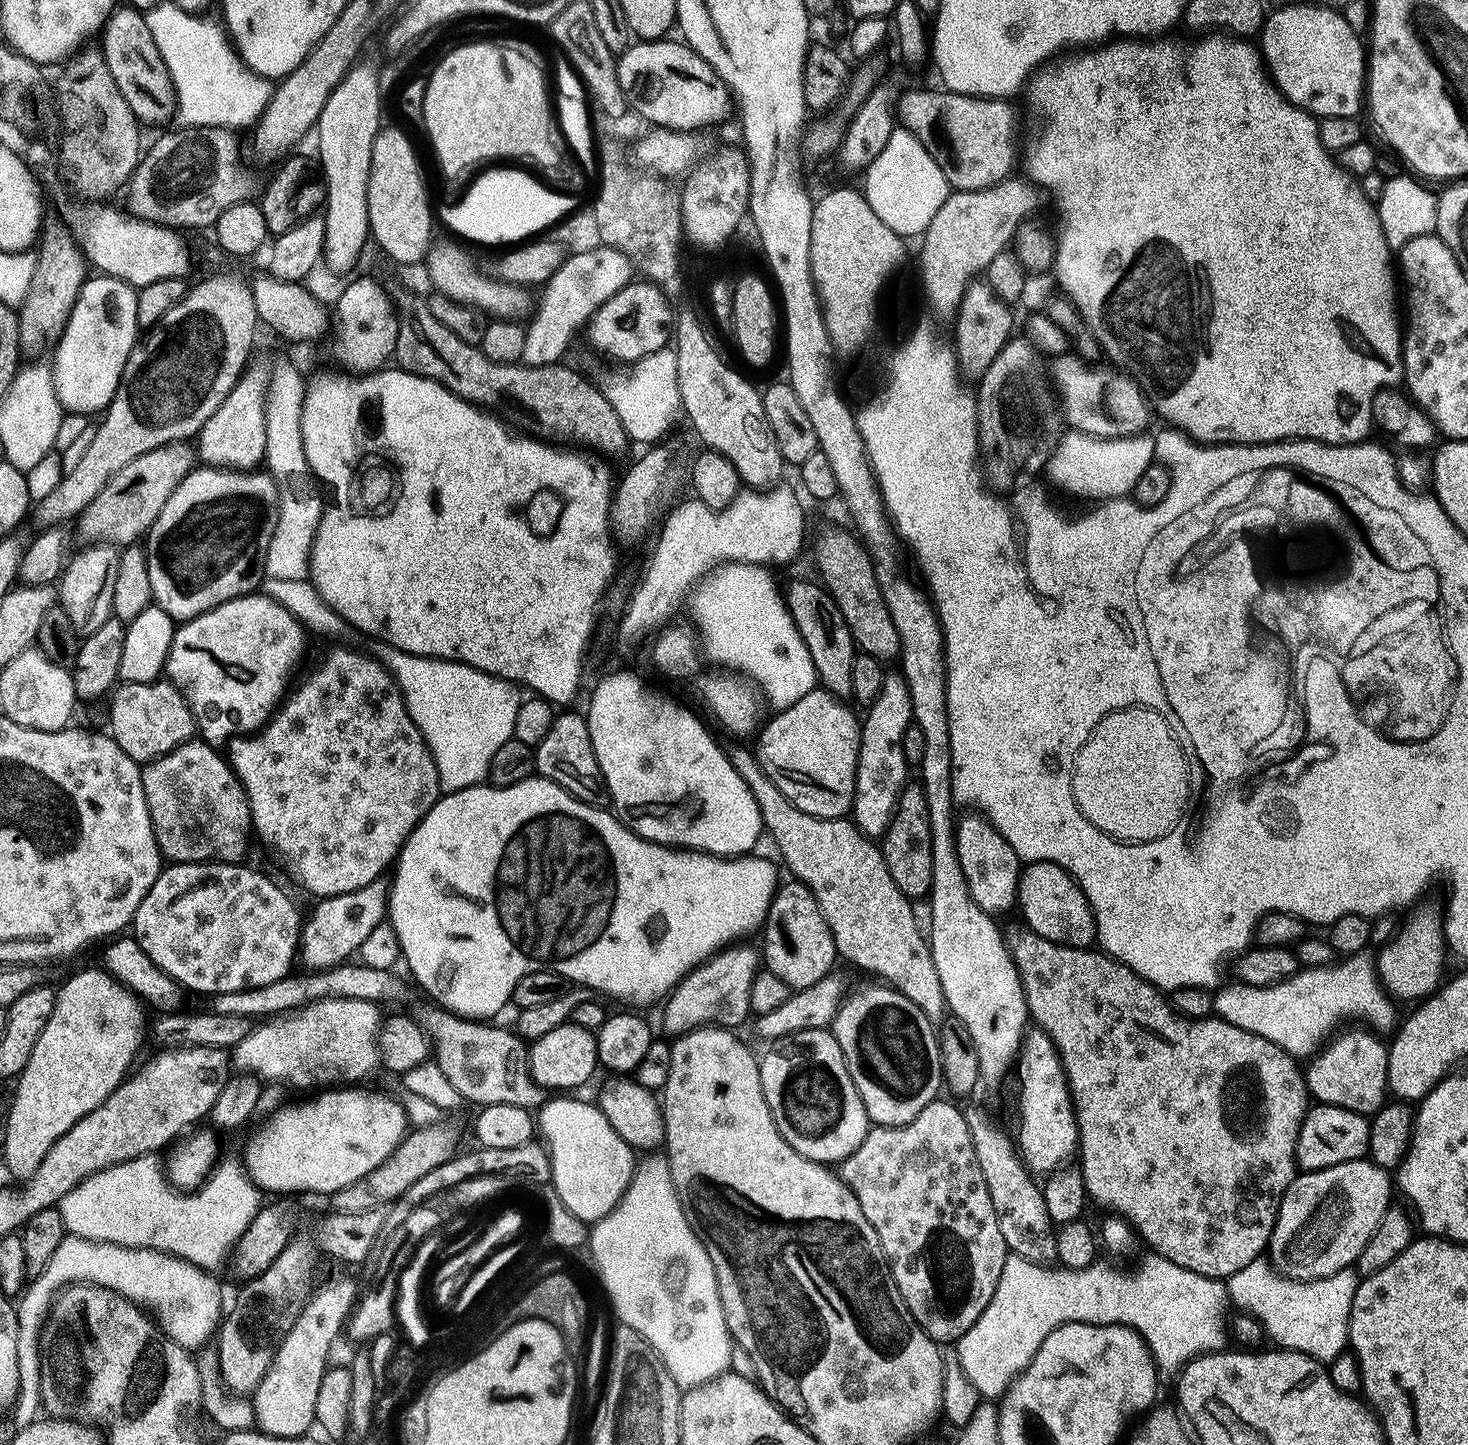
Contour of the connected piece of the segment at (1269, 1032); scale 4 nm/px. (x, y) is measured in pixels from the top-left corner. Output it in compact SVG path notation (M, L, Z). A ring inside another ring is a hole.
M1345 955L1339 962L1321 968L1301 968L1286 982L1278 982L1269 988L1255 988L1239 982L1231 982L1232 984L1228 985L1225 983L1212 997L1212 1011L1219 1019L1230 1022L1242 1030L1250 1030L1250 1034L1258 1034L1274 1042L1297 1058L1311 1057L1341 1027L1340 1020L1356 1019L1352 1021L1363 1022L1372 1030L1388 1027L1391 1029L1397 1023L1397 1005L1381 986L1373 957L1366 955Z

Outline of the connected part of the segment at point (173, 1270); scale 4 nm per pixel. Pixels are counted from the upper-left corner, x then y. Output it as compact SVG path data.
M66 1234L43 1272L29 1281L16 1304L19 1394L10 1412L12 1426L15 1429L25 1428L39 1415L42 1406L40 1332L52 1301L61 1288L70 1284L94 1284L113 1289L128 1300L149 1307L160 1328L172 1341L196 1352L209 1338L211 1341L224 1316L222 1290L213 1276L213 1273L164 1251L94 1242Z

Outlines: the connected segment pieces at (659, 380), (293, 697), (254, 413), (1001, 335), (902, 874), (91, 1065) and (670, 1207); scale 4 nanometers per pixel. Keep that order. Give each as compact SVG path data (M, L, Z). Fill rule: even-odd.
M671 347L663 348L662 350L658 350L653 352L653 354L647 355L646 358L642 358L638 360L631 368L633 368L629 373L626 372L624 374L620 374L618 372L614 374L606 374L604 375L600 380L597 379L596 385L599 391L602 394L606 395L606 400L610 402L611 406L614 408L614 410L618 413L618 418L622 421L623 429L626 430L629 439L633 442L642 442L644 443L644 446L648 446L654 443L657 443L660 439L670 428L670 426L673 424L674 420L679 418L682 412L682 402L681 402L681 394L678 390L678 370L677 370L677 356L675 349L672 349Z
M336 646L332 653L301 682L285 695L281 705L272 713L268 723L258 732L235 737L226 745L226 756L232 770L239 778L244 792L248 795L248 805L252 811L252 826L255 835L268 848L273 848L280 855L282 863L288 867L288 872L308 892L313 892L316 898L350 894L350 890L358 890L385 875L384 871L393 867L394 861L400 855L408 836L422 822L422 818L440 799L440 779L432 752L424 741L424 735L410 718L404 705L404 696L391 674L380 665L375 656L369 656L367 651L355 652L352 646Z
M253 363L246 367L218 410L211 414L198 435L198 456L205 465L213 468L256 470L265 463L266 410L265 396L268 390L269 369Z
M984 278L972 280L961 298L960 307L956 311L954 326L956 326L956 340L954 351L960 365L961 373L979 377L990 366L994 358L1006 346L1006 342L1013 335L1012 312L1007 303L1000 299L1000 295L988 284Z
M912 782L901 792L896 812L882 837L884 861L894 878L894 886L913 902L927 897L932 891L934 866L932 865L932 839L930 838L930 814L926 810L926 794L919 783Z
M97 967L97 969L88 968L80 971L78 974L70 977L61 988L57 989L54 1011L50 1014L50 1018L47 1019L42 1034L38 1036L38 1041L34 1044L33 1053L30 1054L29 1061L17 1077L16 1083L18 1084L6 1118L6 1130L4 1132L4 1164L8 1167L9 1174L12 1175L14 1179L18 1180L16 1182L25 1182L30 1179L31 1175L38 1170L38 1166L42 1160L46 1158L47 1152L58 1142L59 1138L63 1136L64 1133L68 1133L81 1118L86 1117L88 1113L92 1112L98 1105L104 1103L104 1101L109 1098L111 1092L119 1087L122 1081L125 1080L130 1070L128 1068L131 1066L142 1040L142 1028L144 1026L144 1012L142 1008L144 1009L143 1003L136 994L123 986L121 982L117 981L117 979L106 970L99 967Z
M667 1159L648 1160L633 1171L632 1180L616 1209L595 1221L590 1232L590 1248L591 1244L600 1280L608 1291L617 1321L638 1330L638 1334L650 1342L681 1389L696 1388L733 1367L734 1341L726 1326L714 1266L682 1210Z

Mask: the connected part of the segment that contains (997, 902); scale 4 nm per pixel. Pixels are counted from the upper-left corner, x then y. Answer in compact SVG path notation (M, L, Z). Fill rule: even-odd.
M972 814L964 821L956 824L956 853L962 866L962 874L966 874L968 892L978 902L983 912L997 914L1008 912L1017 907L1016 891L1020 881L1022 861L1014 846L1002 838L987 818L980 814Z

